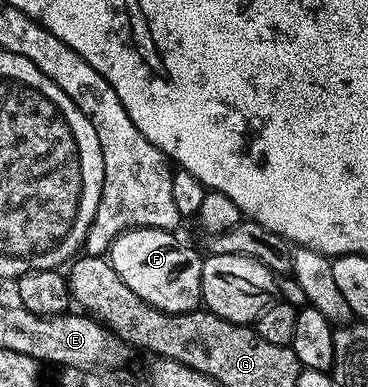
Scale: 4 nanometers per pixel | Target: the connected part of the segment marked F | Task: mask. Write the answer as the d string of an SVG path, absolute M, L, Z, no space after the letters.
M130 228L122 232L109 249L113 270L121 274L121 282L145 302L163 312L194 312L200 307L201 270L204 257L190 252L166 228Z

